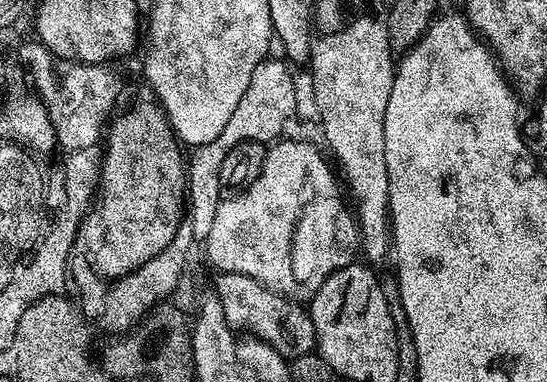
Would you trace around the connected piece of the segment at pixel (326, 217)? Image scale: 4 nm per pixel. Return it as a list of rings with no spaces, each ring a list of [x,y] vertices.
[[[286,138],[268,149],[261,172],[248,186],[220,201],[205,246],[207,258],[216,266],[216,271],[249,276],[265,288],[292,300],[310,300],[330,274],[356,261],[359,232],[328,159],[325,156],[323,159],[313,143]]]

